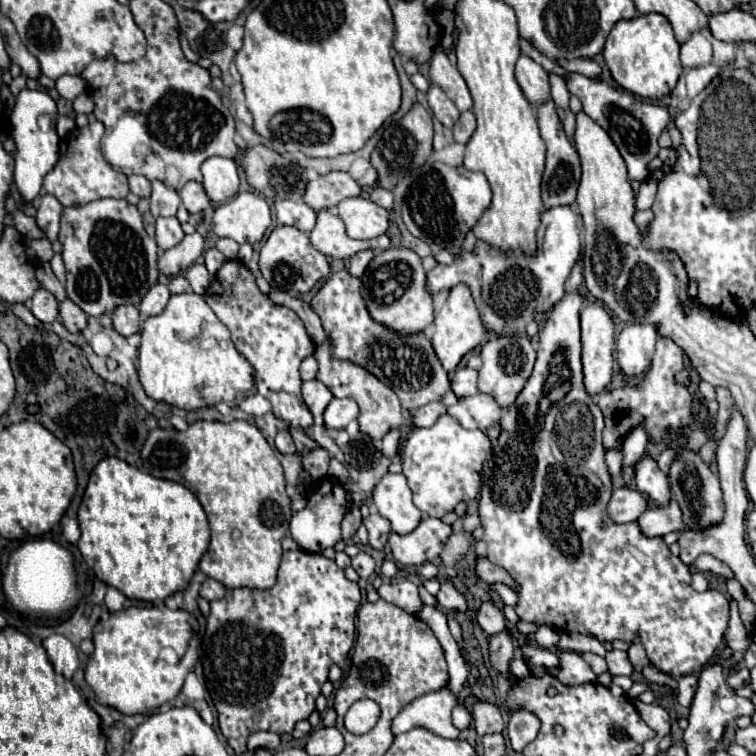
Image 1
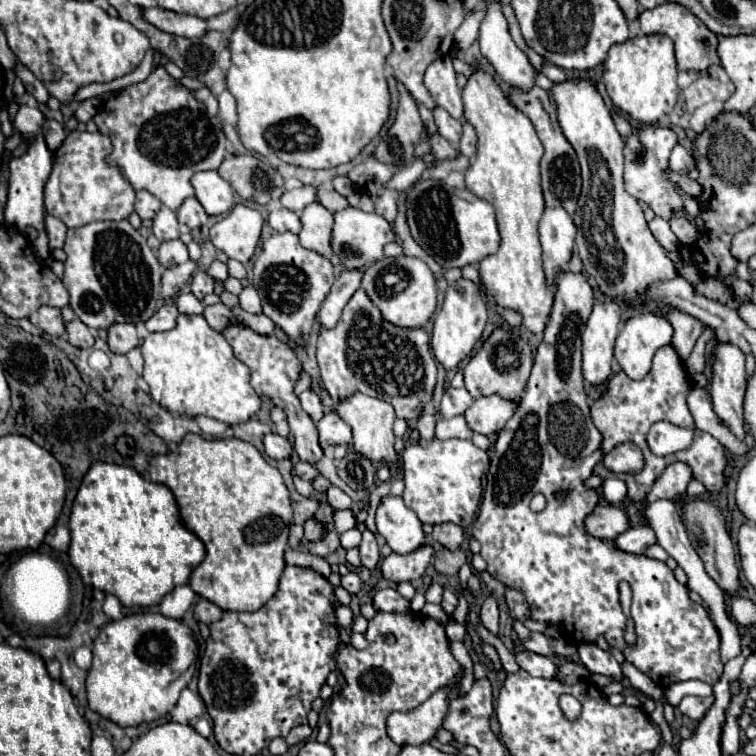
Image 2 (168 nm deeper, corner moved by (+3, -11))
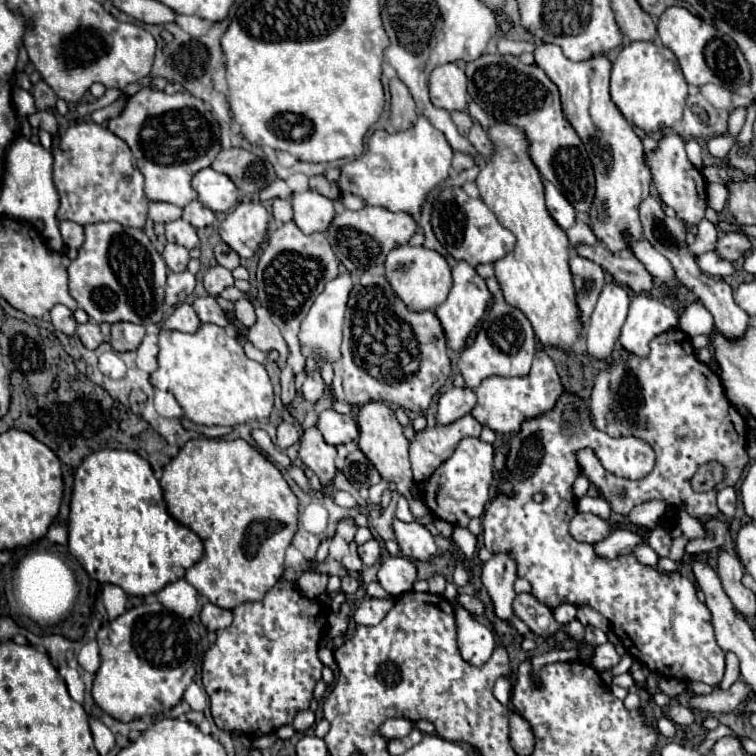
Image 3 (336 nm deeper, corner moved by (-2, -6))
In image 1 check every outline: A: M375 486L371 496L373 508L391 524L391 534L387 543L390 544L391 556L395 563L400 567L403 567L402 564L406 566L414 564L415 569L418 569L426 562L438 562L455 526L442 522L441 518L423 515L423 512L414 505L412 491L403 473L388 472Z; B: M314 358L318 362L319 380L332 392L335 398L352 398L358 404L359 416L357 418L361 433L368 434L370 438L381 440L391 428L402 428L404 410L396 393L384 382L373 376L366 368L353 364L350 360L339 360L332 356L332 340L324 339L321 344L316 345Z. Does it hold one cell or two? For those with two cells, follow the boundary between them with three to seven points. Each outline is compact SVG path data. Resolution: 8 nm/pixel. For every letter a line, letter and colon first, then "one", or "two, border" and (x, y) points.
A: two, border (423, 515), (415, 528), (408, 533), (401, 534), (393, 530), (391, 531)
B: one

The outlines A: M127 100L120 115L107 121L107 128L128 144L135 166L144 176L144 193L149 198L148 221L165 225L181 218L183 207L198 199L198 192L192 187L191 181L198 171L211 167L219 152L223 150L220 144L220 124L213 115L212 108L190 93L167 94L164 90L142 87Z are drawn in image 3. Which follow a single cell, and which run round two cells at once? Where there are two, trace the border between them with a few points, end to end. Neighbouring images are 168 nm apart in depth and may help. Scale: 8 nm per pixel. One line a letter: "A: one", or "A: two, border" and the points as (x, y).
A: two, border (149, 201), (167, 201), (182, 207)

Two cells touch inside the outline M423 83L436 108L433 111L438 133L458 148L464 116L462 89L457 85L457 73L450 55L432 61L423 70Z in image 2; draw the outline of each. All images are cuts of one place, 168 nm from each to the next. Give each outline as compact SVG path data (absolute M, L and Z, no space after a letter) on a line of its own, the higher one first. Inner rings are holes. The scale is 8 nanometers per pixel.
M448 55L432 61L423 72L423 83L436 106L443 107L454 119L463 120L462 89L457 85L452 57Z
M436 106L433 111L433 115L438 133L452 143L453 147L458 148L458 143L460 142L462 134L463 120L454 119L443 107L438 106Z

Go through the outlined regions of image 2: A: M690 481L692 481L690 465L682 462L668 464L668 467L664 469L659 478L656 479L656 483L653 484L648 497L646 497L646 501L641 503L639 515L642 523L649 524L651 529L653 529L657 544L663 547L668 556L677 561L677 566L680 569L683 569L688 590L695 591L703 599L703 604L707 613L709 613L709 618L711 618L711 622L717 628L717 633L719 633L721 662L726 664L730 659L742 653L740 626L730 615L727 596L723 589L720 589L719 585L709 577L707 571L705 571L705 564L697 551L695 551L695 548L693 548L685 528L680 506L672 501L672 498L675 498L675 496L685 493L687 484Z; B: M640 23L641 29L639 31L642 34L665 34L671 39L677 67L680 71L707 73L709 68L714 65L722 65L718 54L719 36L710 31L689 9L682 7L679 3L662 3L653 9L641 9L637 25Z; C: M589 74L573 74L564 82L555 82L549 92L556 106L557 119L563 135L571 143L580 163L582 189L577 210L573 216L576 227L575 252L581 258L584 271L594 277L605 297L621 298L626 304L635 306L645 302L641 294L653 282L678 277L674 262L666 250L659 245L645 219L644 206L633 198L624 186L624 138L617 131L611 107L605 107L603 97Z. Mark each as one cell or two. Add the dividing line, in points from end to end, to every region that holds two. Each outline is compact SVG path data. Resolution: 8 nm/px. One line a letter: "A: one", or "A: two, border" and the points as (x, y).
A: two, border (671, 500), (659, 498), (649, 503), (645, 507), (644, 512), (648, 523)
B: one
C: one

